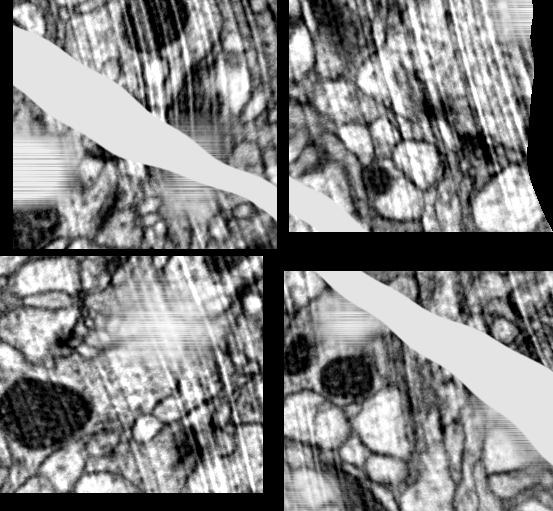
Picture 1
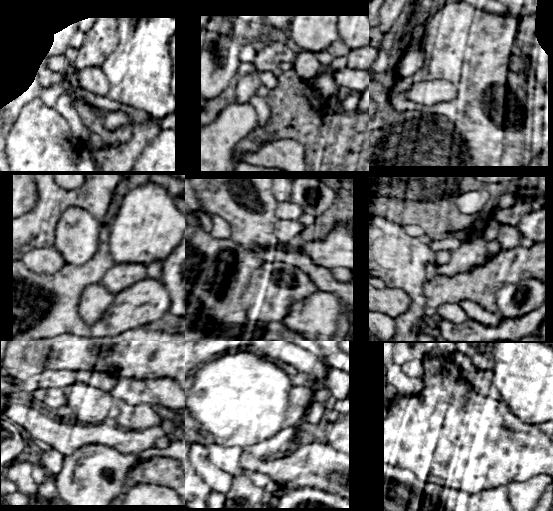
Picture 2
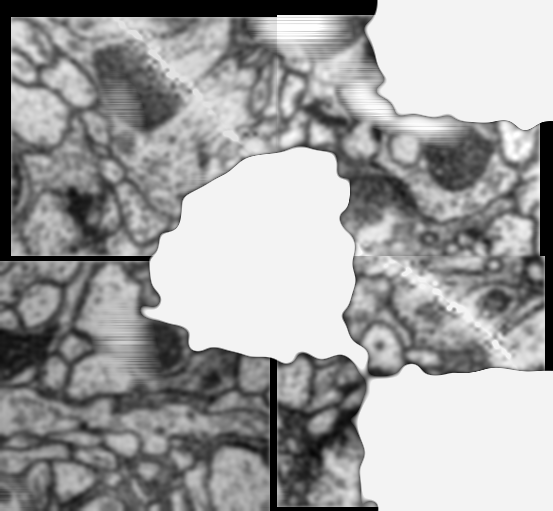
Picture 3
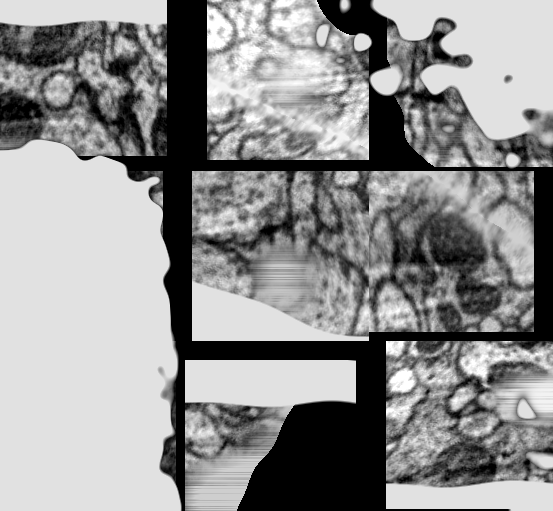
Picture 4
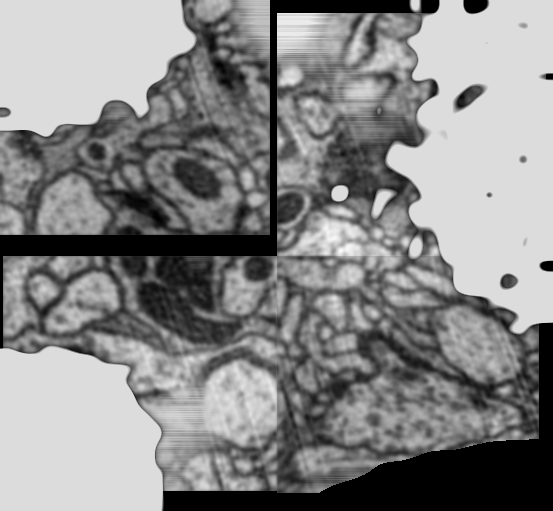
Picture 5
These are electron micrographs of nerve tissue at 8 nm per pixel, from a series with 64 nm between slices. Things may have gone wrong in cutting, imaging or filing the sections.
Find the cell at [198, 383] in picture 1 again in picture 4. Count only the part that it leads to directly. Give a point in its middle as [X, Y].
[272, 150]

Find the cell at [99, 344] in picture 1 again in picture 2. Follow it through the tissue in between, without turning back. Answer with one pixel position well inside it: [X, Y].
[217, 57]

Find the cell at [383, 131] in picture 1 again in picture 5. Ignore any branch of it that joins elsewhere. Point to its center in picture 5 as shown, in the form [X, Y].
[330, 303]

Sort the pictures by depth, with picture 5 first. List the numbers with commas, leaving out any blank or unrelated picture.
5, 2, 4, 3, 1

